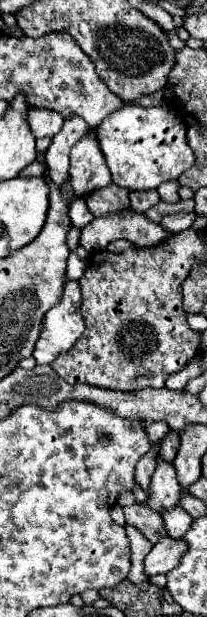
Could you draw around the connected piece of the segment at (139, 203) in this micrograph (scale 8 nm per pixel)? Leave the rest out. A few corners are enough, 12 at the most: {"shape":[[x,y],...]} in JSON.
{"shape":[[132,191],[136,213],[146,213],[160,201],[156,191]]}

